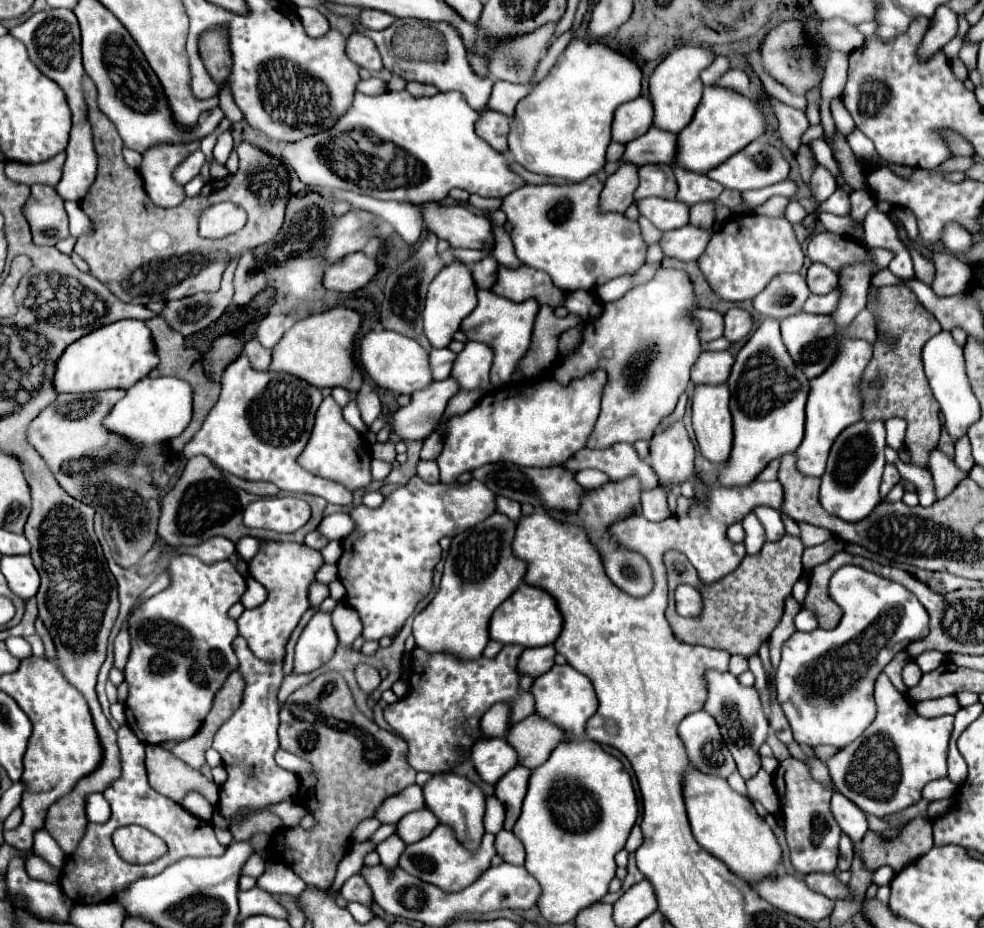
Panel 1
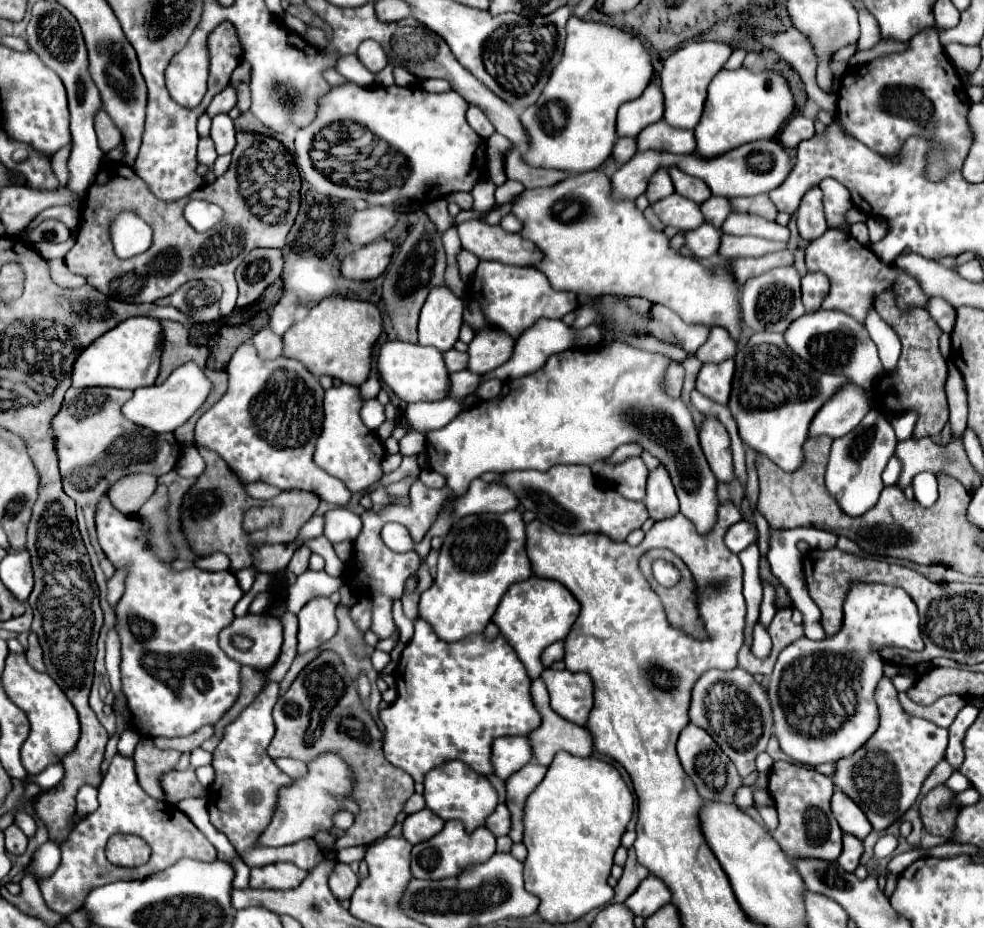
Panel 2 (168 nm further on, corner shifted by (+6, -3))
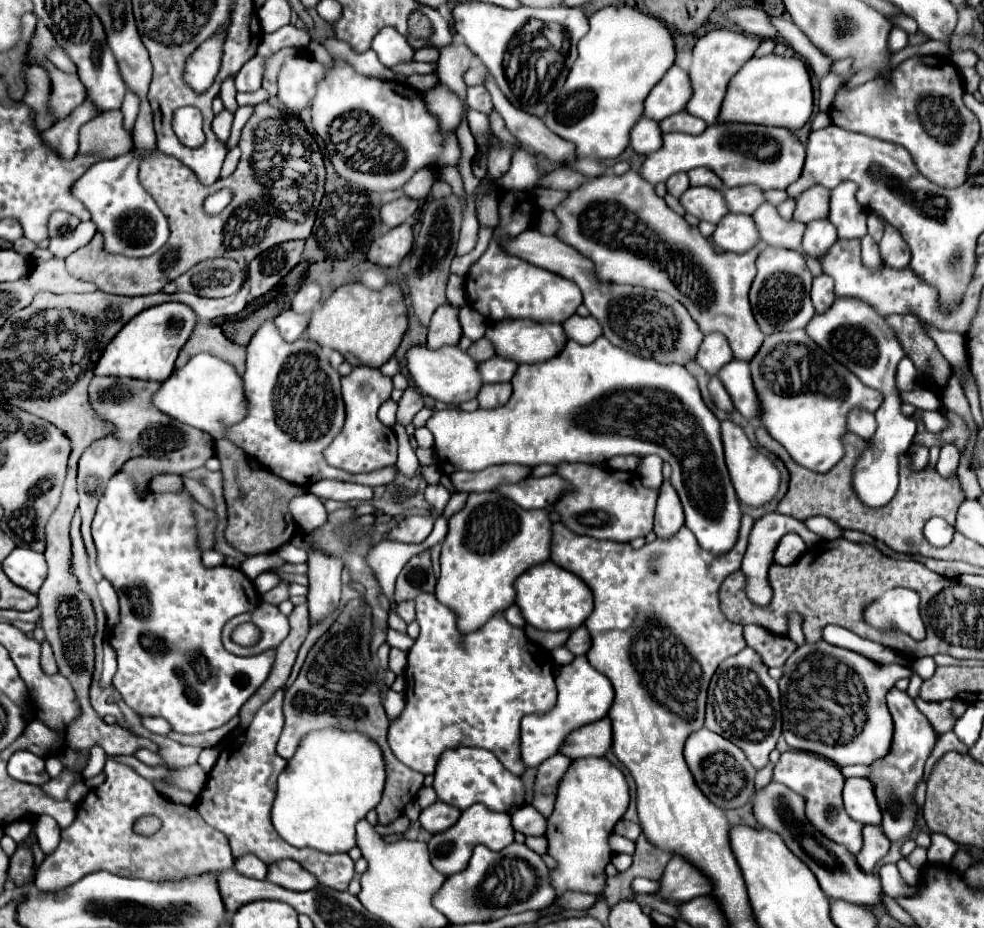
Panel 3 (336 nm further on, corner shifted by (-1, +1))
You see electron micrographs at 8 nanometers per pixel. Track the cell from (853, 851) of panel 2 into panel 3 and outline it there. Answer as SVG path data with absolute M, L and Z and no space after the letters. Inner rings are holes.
M867 825L863 829L863 849L857 855L857 863L865 873L873 873L875 865L887 855L891 847L891 841L885 837L883 829L879 825Z

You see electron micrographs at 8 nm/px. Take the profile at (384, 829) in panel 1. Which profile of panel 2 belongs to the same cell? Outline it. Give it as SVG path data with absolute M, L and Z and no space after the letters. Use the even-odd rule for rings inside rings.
M356 845L356 847L346 847L346 849L340 849L338 851L338 861L342 863L352 863L352 861L362 861L364 855L366 855L366 845Z

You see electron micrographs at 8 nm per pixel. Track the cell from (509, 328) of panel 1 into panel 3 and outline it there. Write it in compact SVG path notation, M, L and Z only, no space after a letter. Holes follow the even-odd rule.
M510 382L497 383L497 385L485 385L477 397L481 409L495 409L505 405L512 394L512 385Z

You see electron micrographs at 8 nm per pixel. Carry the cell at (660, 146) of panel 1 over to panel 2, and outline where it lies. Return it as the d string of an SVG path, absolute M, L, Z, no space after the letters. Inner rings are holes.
M664 121L652 123L640 135L636 137L638 151L662 151L662 153L674 153L674 155L686 155L694 153L694 133L686 129L674 129L666 125Z

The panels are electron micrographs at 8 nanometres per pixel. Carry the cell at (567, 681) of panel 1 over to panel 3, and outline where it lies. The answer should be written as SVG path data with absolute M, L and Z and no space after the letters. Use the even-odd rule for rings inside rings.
M575 657L573 663L561 669L557 677L557 689L559 689L559 697L549 713L527 715L521 723L521 757L527 767L539 767L545 759L553 757L571 731L587 723L593 723L597 719L603 719L609 713L613 701L611 681L603 673L593 669L587 657Z

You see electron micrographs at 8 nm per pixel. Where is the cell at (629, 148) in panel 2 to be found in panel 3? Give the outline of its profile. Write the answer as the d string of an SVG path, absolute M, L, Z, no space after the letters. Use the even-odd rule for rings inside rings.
M639 119L631 129L631 147L641 153L649 155L661 147L661 129L659 123L653 119Z

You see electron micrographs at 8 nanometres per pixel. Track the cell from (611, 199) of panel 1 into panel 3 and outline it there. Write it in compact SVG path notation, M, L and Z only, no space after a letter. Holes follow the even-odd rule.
M715 123L701 135L665 133L663 147L647 157L641 167L641 175L657 185L667 181L673 173L691 171L697 167L709 167L715 171L727 187L759 185L761 189L787 189L803 171L805 145L793 131L767 125L741 125L741 123Z

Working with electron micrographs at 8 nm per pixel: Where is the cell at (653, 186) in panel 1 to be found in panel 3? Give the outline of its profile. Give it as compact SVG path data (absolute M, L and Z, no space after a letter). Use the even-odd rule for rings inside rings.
M675 173L667 179L667 191L673 197L681 197L681 193L685 193L685 189L689 189L689 177L687 173Z

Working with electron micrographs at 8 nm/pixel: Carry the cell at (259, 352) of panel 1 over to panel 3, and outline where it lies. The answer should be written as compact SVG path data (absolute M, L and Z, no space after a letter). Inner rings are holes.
M289 309L289 311L283 311L275 317L275 325L279 327L285 341L291 343L291 341L299 339L305 333L305 329L309 325L309 319L311 319L309 315L299 315L293 309Z

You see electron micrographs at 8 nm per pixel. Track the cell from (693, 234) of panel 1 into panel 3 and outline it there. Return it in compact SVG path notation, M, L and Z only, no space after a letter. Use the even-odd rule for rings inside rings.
M729 213L717 225L713 233L713 243L723 251L745 253L757 247L761 243L761 237L757 233L757 225L751 215Z

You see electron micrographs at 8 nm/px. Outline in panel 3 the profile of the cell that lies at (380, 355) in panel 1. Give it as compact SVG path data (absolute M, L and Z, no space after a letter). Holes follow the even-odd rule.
M413 347L407 353L407 371L411 375L411 381L415 383L415 387L421 393L431 395L437 401L443 401L443 403L455 405L455 407L465 401L477 399L479 389L483 387L479 363L473 361L459 347L441 347L437 351L431 351L427 347Z

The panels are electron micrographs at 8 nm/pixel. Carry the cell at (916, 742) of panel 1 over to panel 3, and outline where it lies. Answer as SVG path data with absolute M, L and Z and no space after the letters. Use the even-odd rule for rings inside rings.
M897 687L889 689L887 705L889 705L889 711L891 711L893 721L895 721L893 745L891 745L891 751L885 759L879 759L871 765L873 773L869 775L869 779L875 787L877 801L879 801L879 807L883 811L881 827L891 841L899 841L899 839L907 839L915 827L917 805L913 799L913 791L915 791L919 779L923 777L923 767L925 767L927 757L931 755L931 751L935 747L937 733L933 731L927 717L921 715L915 701L905 691L899 691Z

